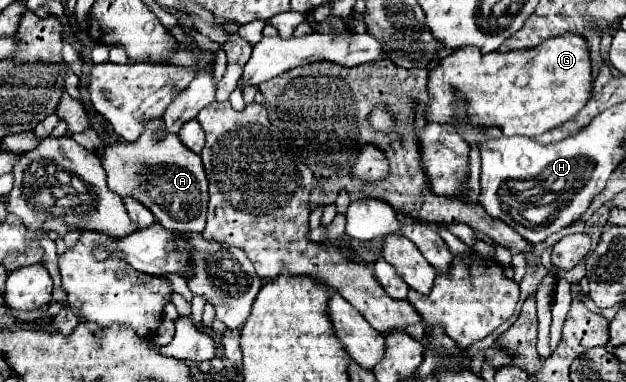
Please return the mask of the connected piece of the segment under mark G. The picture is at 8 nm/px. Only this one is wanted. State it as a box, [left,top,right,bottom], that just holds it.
[424,36,592,138]

